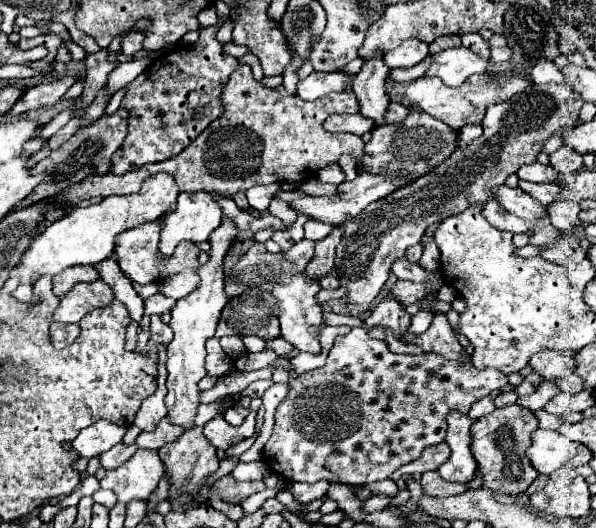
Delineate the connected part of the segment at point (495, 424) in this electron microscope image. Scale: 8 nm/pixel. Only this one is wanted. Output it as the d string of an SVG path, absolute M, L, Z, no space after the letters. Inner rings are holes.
M516 403L502 409L494 409L472 425L472 455L478 463L476 475L484 479L482 487L494 493L520 495L532 485L532 481L538 477L538 471L534 471L530 461L526 459L526 449L532 443L530 435L536 429L538 419L534 417L534 413Z

